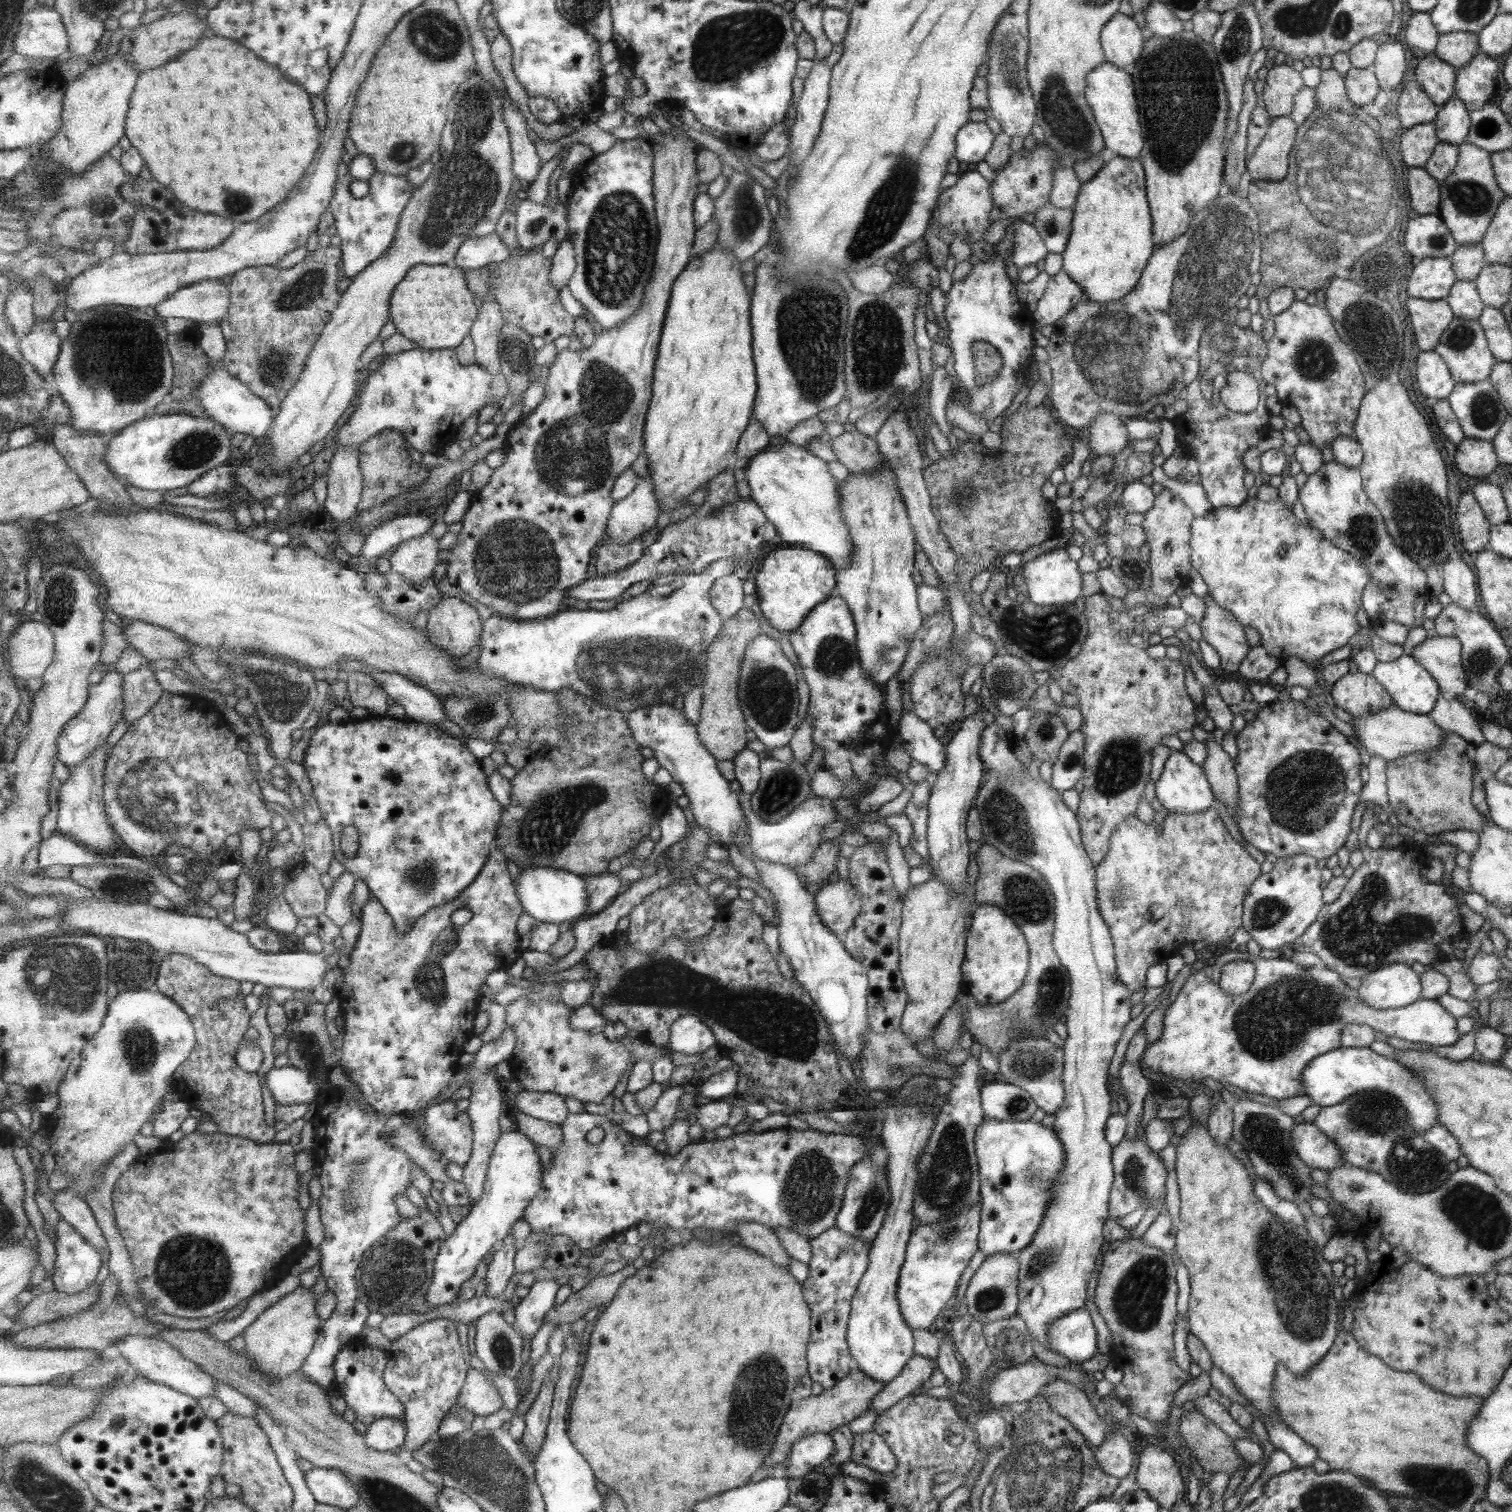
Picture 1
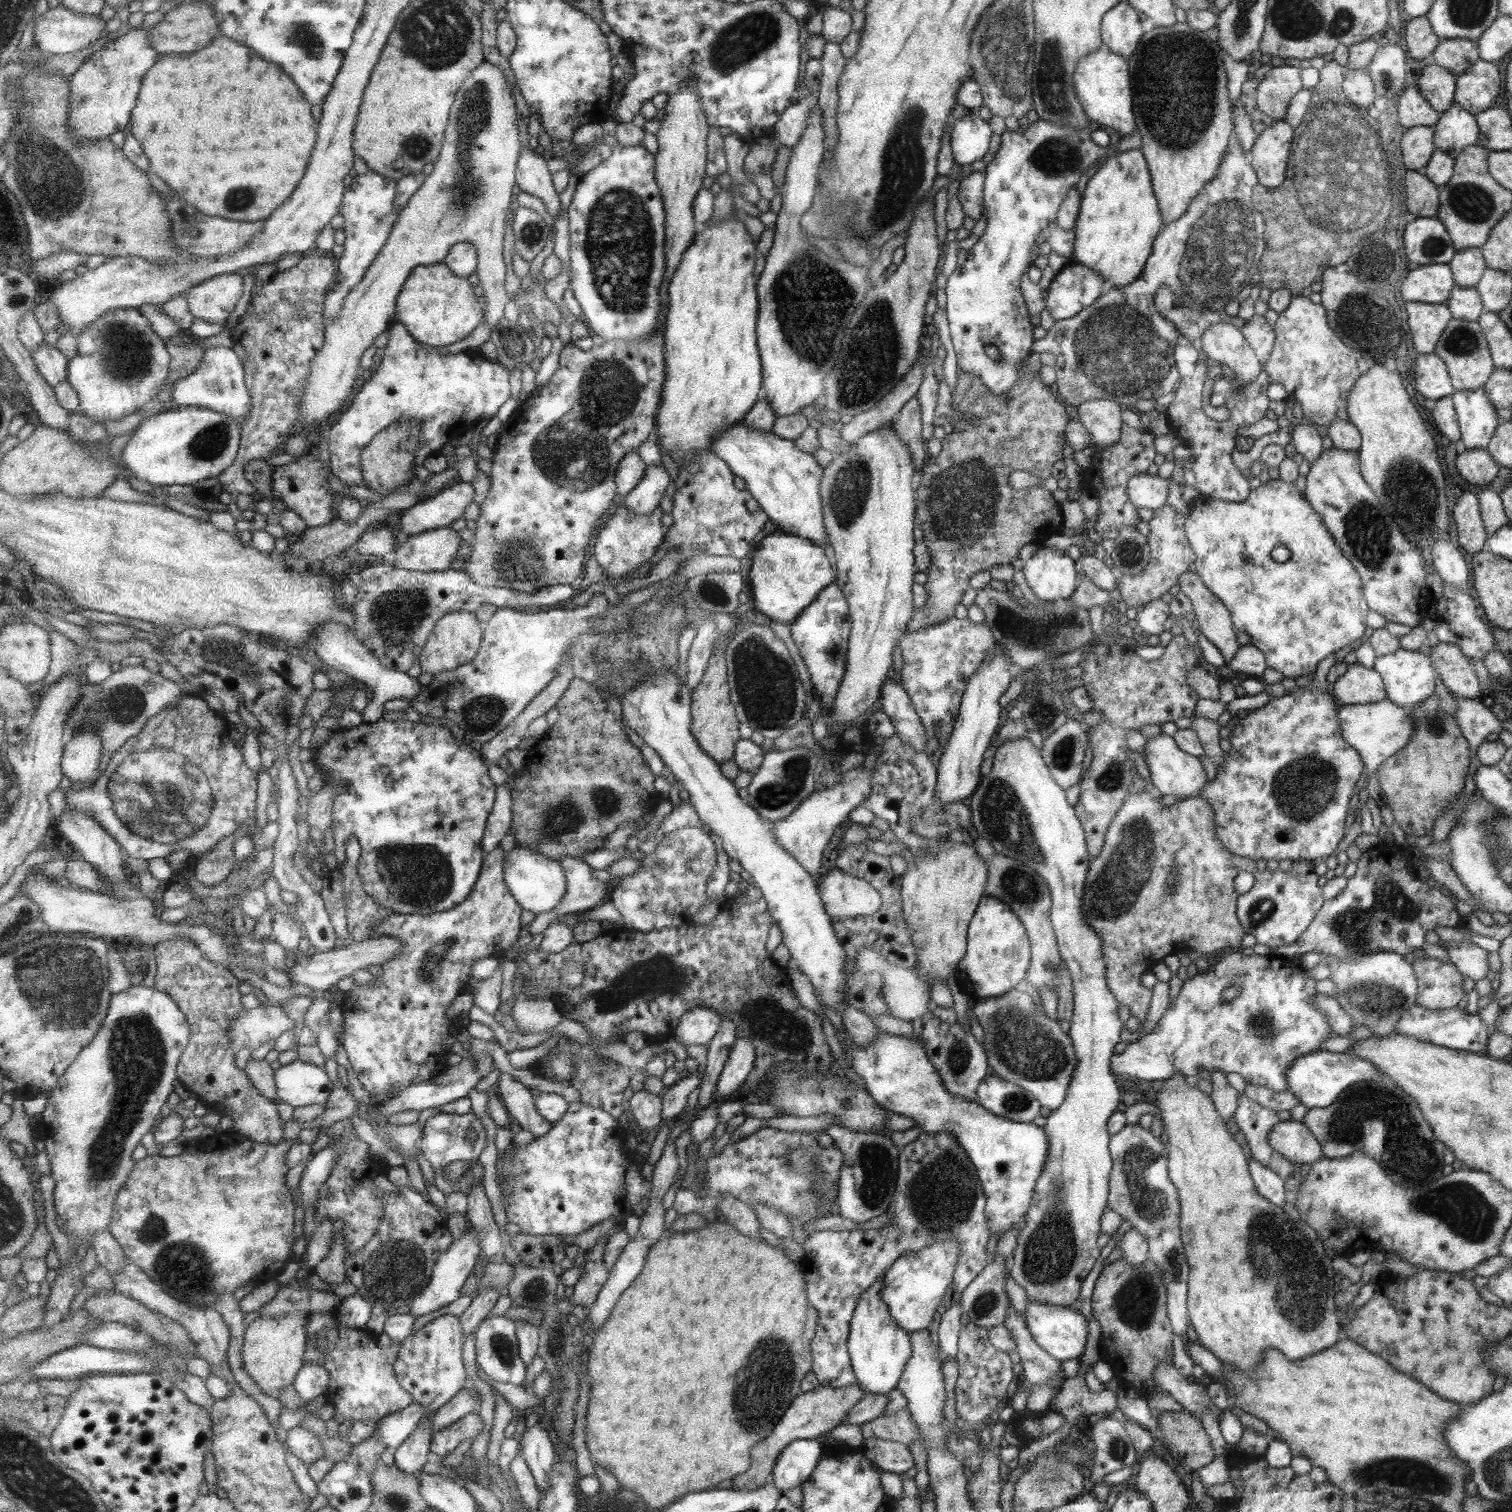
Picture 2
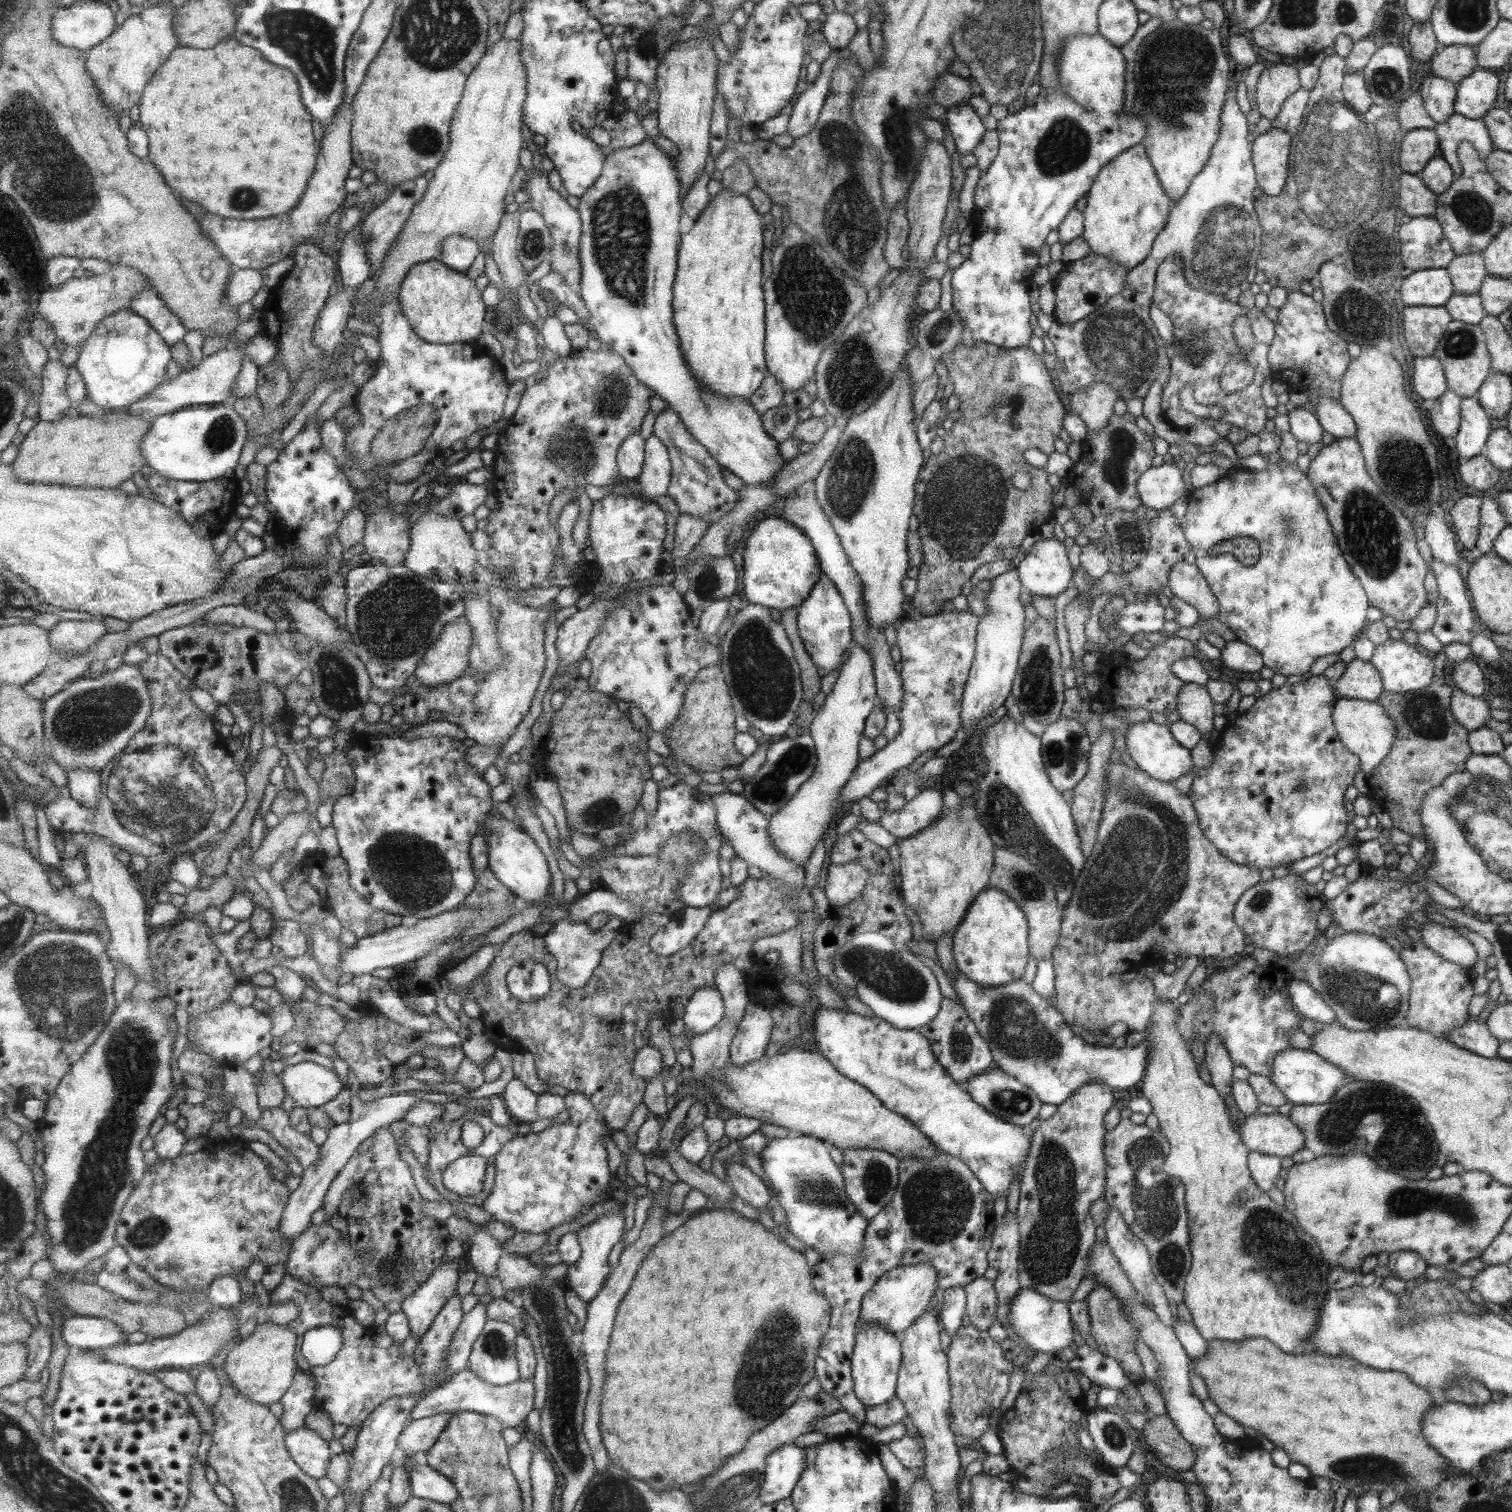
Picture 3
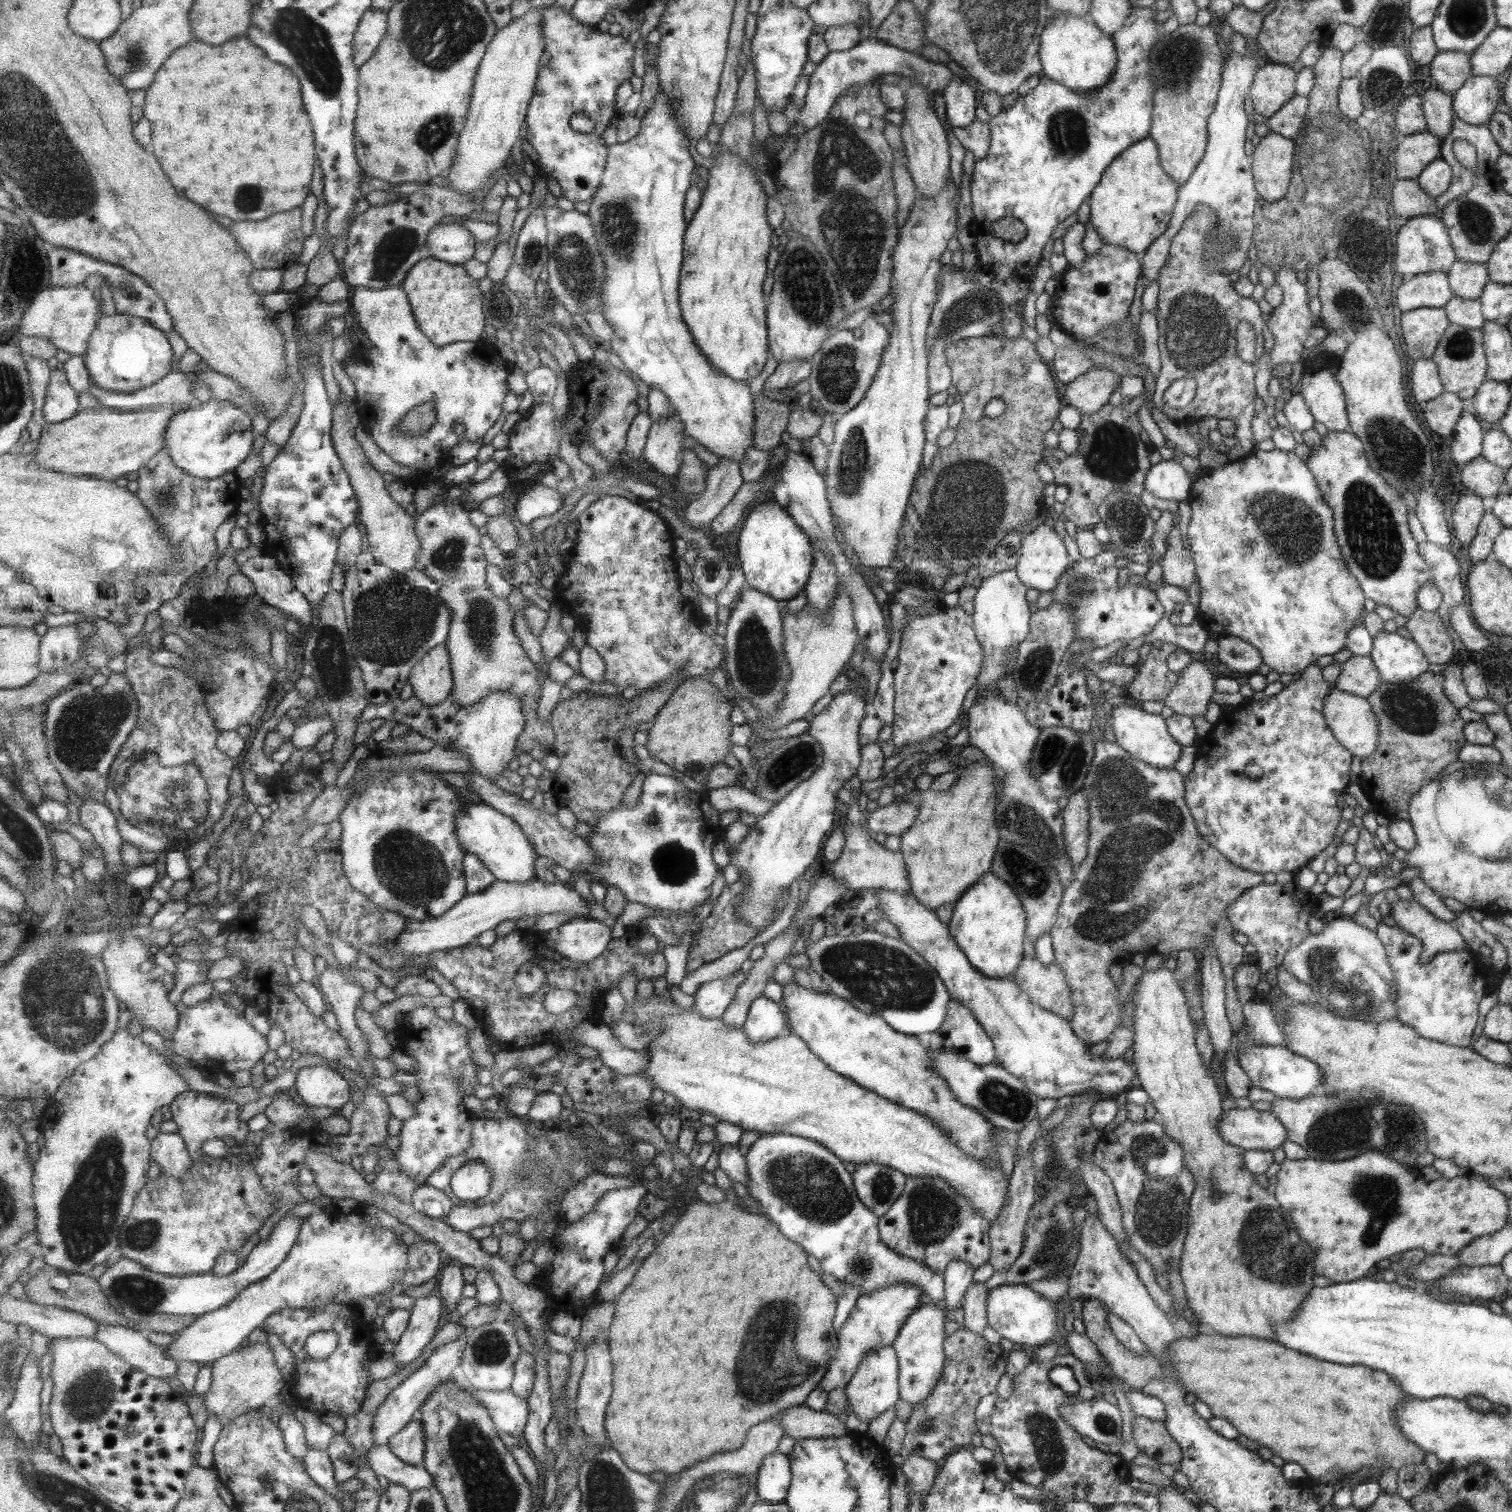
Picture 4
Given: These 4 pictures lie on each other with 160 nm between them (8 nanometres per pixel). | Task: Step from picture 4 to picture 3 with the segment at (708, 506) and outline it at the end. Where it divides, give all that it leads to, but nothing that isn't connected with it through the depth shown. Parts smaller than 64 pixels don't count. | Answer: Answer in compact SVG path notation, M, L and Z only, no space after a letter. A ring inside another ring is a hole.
M680 514L675 528L675 541L672 558L688 556L694 551L706 535L710 524L701 517L690 514Z

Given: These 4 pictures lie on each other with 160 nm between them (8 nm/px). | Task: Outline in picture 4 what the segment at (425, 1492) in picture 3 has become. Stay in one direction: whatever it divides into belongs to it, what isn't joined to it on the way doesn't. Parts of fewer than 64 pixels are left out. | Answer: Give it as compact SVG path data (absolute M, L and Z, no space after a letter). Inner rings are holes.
M389 1445L375 1446L370 1451L367 1452L365 1463L373 1469L375 1475L386 1477L395 1484L402 1484L411 1492L436 1484L424 1466L407 1465Z

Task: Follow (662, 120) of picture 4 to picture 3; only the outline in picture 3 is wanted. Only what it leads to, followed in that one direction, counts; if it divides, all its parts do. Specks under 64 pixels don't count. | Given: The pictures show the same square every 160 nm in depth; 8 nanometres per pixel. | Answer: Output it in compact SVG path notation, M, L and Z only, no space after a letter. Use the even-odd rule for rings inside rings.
M651 111L644 116L642 121L648 137L638 144L637 146L616 149L605 163L604 171L599 180L589 189L586 195L579 197L579 205L577 210L581 213L583 221L583 234L581 241L581 260L584 268L584 278L582 278L581 288L578 291L581 294L582 299L587 303L588 309L591 311L591 318L587 320L591 324L592 333L598 337L601 341L607 343L613 352L617 352L623 356L627 365L633 369L635 375L639 380L647 384L647 387L651 388L651 391L655 391L655 395L660 397L663 401L666 401L668 407L676 411L678 416L683 420L685 427L689 430L689 433L704 444L709 451L709 454L713 458L719 461L719 464L729 469L732 473L742 479L743 484L751 486L750 484L765 484L770 481L771 477L774 477L775 473L781 472L782 468L786 464L786 460L783 459L779 453L777 453L777 446L779 442L771 439L771 436L767 435L765 428L762 426L762 420L758 415L758 411L748 402L748 400L741 400L741 398L721 398L719 394L713 394L713 392L705 390L703 384L699 382L697 378L691 372L691 368L687 366L687 358L683 356L682 342L674 321L675 307L674 307L674 288L676 278L678 277L679 270L679 253L680 253L680 241L682 240L681 234L681 214L683 214L683 198L680 187L680 170L678 169L676 160L671 160L671 156L667 152L663 152L657 144L655 144L655 138L661 136L659 128L658 111Z

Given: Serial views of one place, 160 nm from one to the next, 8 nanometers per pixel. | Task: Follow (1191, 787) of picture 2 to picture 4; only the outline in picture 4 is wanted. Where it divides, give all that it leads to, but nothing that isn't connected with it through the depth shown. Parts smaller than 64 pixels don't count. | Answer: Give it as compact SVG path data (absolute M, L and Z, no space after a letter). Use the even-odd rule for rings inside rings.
M1119 703L1107 709L1109 709L1115 743L1149 766L1164 769L1172 767L1171 764L1179 758L1181 745L1176 739L1171 738L1166 729L1166 719L1161 714L1148 713L1126 703Z

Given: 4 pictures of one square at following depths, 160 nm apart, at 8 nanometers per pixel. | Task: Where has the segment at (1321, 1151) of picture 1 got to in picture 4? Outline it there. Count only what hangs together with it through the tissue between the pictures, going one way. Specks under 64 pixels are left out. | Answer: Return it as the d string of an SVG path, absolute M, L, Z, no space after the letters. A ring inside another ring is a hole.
M1251 1108L1227 1110L1218 1119L1218 1133L1231 1146L1246 1150L1277 1148L1287 1139L1286 1127L1270 1112Z

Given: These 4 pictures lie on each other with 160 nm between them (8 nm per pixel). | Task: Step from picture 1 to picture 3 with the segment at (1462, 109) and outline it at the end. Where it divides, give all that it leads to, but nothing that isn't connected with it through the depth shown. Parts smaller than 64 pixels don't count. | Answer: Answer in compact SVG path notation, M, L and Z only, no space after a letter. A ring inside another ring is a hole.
M1454 112L1447 122L1436 124L1433 130L1438 137L1440 148L1438 156L1450 164L1454 178L1457 178L1461 171L1457 154L1457 148L1461 142L1470 142L1483 162L1496 149L1482 119L1471 119Z

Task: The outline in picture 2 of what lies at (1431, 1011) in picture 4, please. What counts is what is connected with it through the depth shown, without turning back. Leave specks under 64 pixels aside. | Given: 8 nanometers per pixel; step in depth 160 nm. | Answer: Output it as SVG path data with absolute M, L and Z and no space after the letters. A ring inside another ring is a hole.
M1429 957L1414 958L1417 976L1417 998L1414 1004L1427 1010L1445 1010L1455 1007L1463 998L1463 976L1447 960Z

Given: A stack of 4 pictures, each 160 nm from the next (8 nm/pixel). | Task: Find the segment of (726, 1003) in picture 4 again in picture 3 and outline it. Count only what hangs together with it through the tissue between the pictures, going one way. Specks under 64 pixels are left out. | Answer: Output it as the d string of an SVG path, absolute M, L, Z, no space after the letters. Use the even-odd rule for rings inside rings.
M713 987L699 989L686 1004L682 1019L695 1034L705 1034L726 1016L723 993Z

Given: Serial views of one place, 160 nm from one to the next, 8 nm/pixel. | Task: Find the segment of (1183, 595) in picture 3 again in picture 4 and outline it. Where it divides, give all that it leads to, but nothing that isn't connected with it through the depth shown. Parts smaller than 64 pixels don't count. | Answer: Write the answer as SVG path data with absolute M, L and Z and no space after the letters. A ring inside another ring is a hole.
M1177 523L1167 532L1165 544L1165 552L1160 556L1163 584L1178 586L1187 591L1196 573L1191 554L1185 548L1181 550L1181 534Z

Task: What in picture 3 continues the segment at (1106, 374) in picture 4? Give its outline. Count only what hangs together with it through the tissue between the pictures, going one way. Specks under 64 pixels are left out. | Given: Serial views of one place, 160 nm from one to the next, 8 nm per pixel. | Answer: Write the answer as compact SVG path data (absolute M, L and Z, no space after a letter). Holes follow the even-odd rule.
M1097 382L1073 392L1069 408L1085 424L1086 430L1099 430L1106 426L1107 418L1113 416L1113 406L1119 398L1109 384Z

